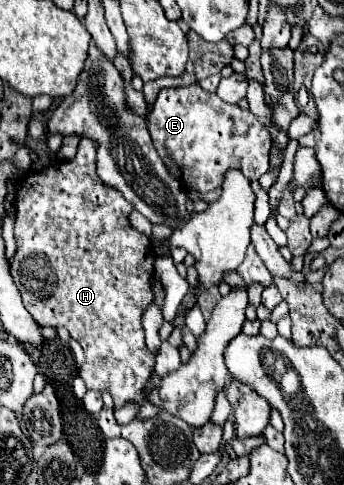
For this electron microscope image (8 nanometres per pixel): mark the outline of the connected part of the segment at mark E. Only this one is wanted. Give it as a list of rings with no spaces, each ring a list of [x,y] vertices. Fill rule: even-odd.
[[[198,83],[178,89],[162,89],[152,113],[148,115],[148,131],[168,171],[178,177],[182,187],[188,191],[194,189],[208,193],[210,189],[218,189],[226,169],[240,169],[250,181],[260,179],[260,175],[270,169],[270,135],[266,127],[248,109],[224,103],[220,97],[216,97],[216,93],[204,91]]]

